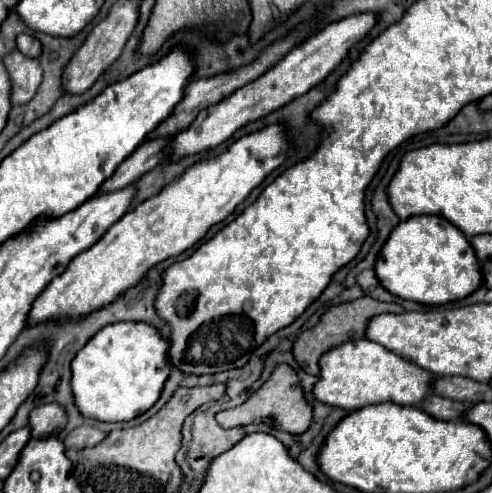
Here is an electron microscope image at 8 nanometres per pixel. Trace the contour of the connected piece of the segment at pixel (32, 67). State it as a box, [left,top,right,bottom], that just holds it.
[3,50,41,104]

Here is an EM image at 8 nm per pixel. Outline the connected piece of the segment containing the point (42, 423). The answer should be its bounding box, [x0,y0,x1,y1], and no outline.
[29,404,65,438]

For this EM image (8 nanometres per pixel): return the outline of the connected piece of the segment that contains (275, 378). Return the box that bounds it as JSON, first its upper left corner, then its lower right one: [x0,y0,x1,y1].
[217,364,311,434]

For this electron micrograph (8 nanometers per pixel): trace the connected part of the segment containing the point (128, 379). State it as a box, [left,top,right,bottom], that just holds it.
[71,322,169,422]

